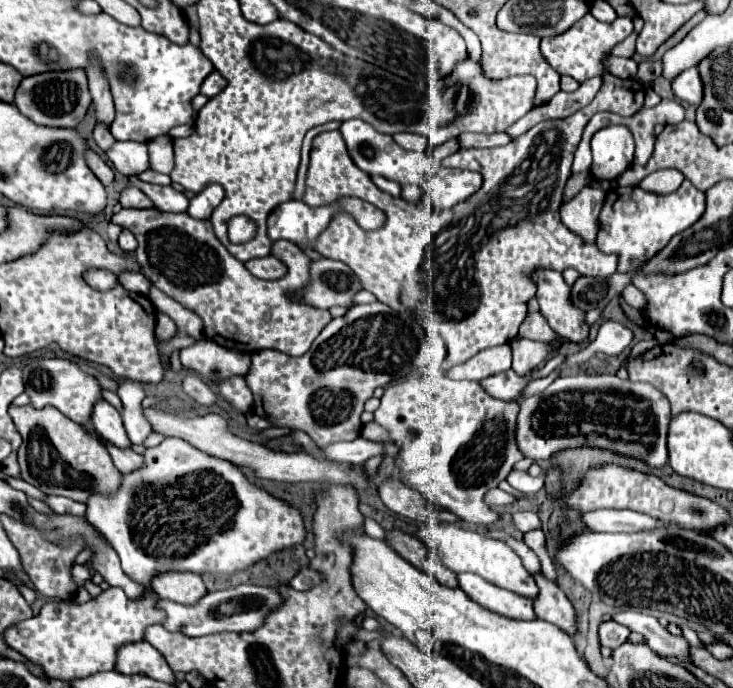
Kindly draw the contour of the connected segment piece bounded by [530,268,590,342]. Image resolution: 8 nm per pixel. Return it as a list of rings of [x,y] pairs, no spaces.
[[[538,268],[530,278],[536,284],[536,300],[542,314],[548,318],[550,328],[572,342],[584,340],[590,328],[584,324],[584,312],[570,304],[570,286],[564,282],[562,274]]]

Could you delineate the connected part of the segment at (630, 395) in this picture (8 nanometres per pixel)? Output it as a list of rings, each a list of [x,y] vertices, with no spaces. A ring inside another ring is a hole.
[[[576,374],[576,376],[560,376],[554,380],[544,392],[534,394],[520,402],[518,414],[518,446],[524,456],[532,460],[550,460],[556,452],[570,448],[602,448],[610,450],[618,456],[628,456],[646,462],[650,468],[662,468],[668,462],[666,436],[670,422],[670,402],[662,392],[658,392],[650,384],[620,380],[612,374]]]

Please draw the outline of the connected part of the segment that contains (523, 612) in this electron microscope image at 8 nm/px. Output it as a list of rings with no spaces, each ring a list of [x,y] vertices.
[[[468,572],[456,574],[456,578],[458,578],[458,586],[480,606],[494,610],[508,618],[518,618],[518,620],[534,620],[536,618],[530,598],[522,598],[510,590],[502,590],[502,588],[482,580],[480,576],[474,576]]]

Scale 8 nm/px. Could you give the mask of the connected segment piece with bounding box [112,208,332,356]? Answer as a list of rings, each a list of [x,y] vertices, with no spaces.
[[[150,208],[120,210],[120,214],[112,216],[112,222],[128,228],[136,236],[148,236],[152,232],[152,258],[136,258],[140,272],[166,296],[198,314],[204,322],[204,336],[226,348],[236,348],[246,354],[278,350],[290,356],[302,356],[332,320],[328,310],[298,304],[298,300],[288,298],[290,292],[304,288],[310,280],[310,258],[294,242],[278,240],[270,252],[286,264],[288,272],[278,280],[260,280],[218,242],[210,220]]]

